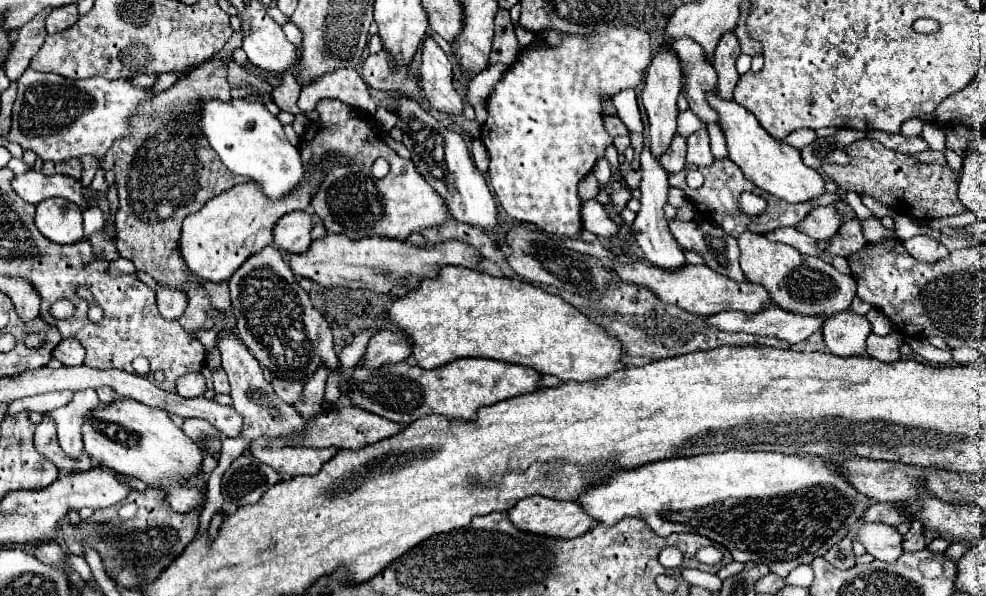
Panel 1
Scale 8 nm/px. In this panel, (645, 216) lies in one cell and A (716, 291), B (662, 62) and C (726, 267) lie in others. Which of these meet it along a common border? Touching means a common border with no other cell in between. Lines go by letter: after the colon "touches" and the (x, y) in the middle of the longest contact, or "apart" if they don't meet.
A: touches (659, 267)
B: touches (651, 153)
C: touches (674, 237)

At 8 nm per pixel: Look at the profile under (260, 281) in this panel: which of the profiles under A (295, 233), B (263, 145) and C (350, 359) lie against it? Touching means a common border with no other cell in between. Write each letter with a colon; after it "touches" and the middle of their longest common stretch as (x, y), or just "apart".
A: touches (279, 250)
B: apart
C: touches (338, 363)

